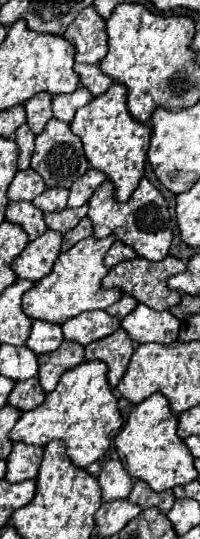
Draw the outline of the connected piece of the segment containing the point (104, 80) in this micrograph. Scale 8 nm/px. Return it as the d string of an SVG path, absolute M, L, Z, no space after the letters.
M75 63L73 67L77 71L77 75L81 77L81 85L85 85L95 97L105 93L111 85L113 85L113 79L107 77L99 65L83 65L83 63Z

